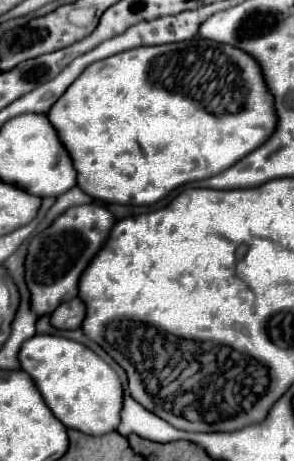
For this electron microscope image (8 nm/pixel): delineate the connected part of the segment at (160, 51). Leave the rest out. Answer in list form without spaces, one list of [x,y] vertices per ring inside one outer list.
[[[193,38],[185,42],[163,44],[163,46],[141,46],[141,48],[133,48],[117,56],[109,56],[105,60],[93,62],[51,106],[47,118],[59,132],[61,142],[65,144],[65,148],[69,150],[73,158],[73,164],[77,170],[77,186],[85,194],[97,200],[115,202],[115,204],[131,204],[131,206],[153,205],[157,203],[157,200],[165,198],[171,190],[179,188],[181,184],[205,180],[227,170],[229,166],[245,158],[245,154],[257,150],[257,146],[261,146],[261,142],[265,142],[265,138],[269,138],[269,134],[273,134],[273,130],[277,128],[277,110],[273,108],[273,96],[269,96],[269,88],[265,86],[265,78],[261,74],[261,66],[257,66],[257,60],[251,54],[245,54],[245,50],[237,50],[235,46],[225,46],[225,44],[209,42],[203,38]]]

